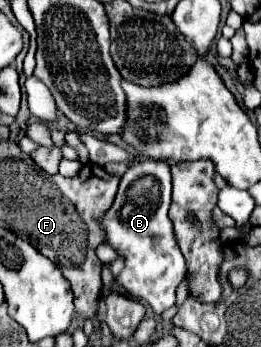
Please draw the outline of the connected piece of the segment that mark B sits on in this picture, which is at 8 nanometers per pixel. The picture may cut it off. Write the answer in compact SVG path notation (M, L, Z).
M138 160L122 176L116 200L104 214L102 224L106 228L106 242L124 256L126 266L116 276L116 282L126 288L134 298L148 302L156 316L176 302L176 286L186 278L186 260L176 244L172 222L168 218L170 208L170 164L164 160Z

